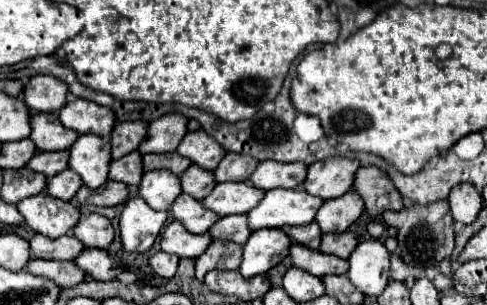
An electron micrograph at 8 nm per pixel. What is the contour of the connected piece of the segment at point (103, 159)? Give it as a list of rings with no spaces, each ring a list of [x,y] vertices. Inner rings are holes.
[[[86,133],[80,135],[70,147],[68,167],[74,169],[84,179],[84,185],[90,189],[98,189],[108,181],[110,163],[112,155],[108,137]]]

